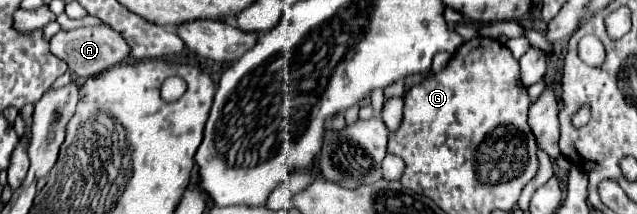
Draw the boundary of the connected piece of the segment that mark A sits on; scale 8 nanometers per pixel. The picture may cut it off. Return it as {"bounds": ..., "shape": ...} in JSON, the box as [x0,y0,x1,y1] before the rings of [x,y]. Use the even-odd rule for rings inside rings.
{"bounds":[51,25,129,79],"shape":[[[99,25],[99,27],[83,27],[75,31],[59,31],[51,41],[51,53],[63,59],[69,65],[69,71],[81,79],[93,77],[129,57],[129,43],[117,35],[109,25]]]}

